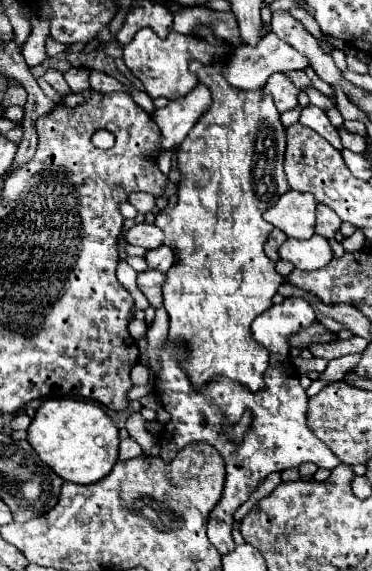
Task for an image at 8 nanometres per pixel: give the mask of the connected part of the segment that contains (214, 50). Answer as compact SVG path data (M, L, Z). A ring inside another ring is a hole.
M141 28L135 38L123 46L123 60L127 68L143 82L145 92L151 98L165 96L169 100L175 100L185 96L197 84L197 76L189 70L189 62L197 60L201 64L215 64L221 60L221 54L225 54L225 50L225 44L215 46L197 36L177 34L175 30L169 32L169 36L163 40L151 28Z

